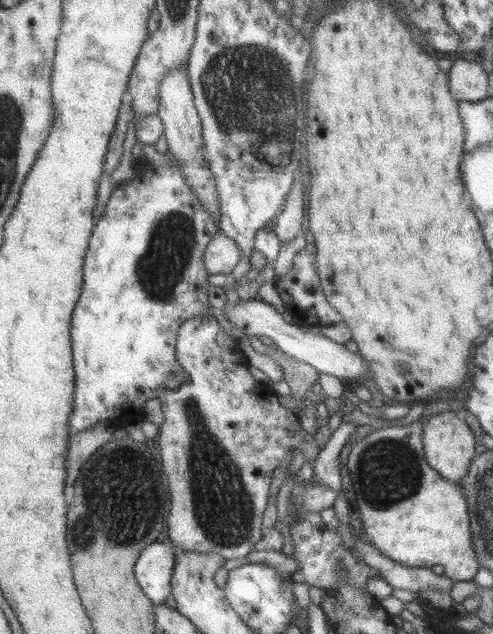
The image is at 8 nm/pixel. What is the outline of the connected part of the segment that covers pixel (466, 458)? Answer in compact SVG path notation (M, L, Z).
M453 411L432 414L422 424L422 449L426 463L449 482L457 483L467 474L467 469L475 457L473 446L475 439L472 430Z

